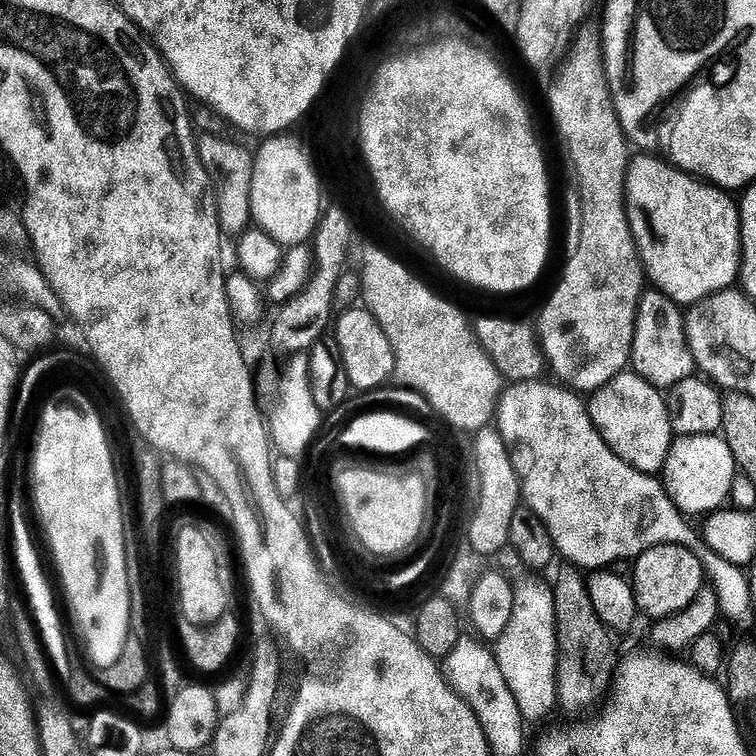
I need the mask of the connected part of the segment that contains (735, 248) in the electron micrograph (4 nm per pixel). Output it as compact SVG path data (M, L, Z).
M640 154L631 161L630 167L628 167L628 181L627 181L627 199L630 201L631 207L633 209L641 208L644 211L644 216L648 219L648 224L652 227L652 236L656 239L656 256L660 259L660 264L647 265L647 273L650 275L650 280L652 280L657 289L663 292L664 295L670 297L674 301L683 301L685 305L693 306L700 303L701 300L705 300L710 296L715 296L718 292L723 292L725 290L731 289L732 284L737 283L738 277L742 272L742 239L740 234L740 210L737 201L731 200L729 193L727 191L721 190L689 173L681 172L679 168L665 162L663 159L657 158L652 154Z

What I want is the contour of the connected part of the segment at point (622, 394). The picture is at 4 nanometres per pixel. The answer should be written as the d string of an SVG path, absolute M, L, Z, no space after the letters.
M625 370L616 379L592 392L587 405L594 426L618 458L639 472L663 473L674 433L668 402L661 389L637 376L635 371Z

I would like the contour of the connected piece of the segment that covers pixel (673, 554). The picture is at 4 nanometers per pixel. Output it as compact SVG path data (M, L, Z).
M683 543L656 544L646 550L641 556L636 557L634 567L630 572L632 589L636 595L636 606L641 613L644 612L651 618L674 616L686 610L690 602L705 587L705 565L700 565L700 560L688 548L683 548Z

